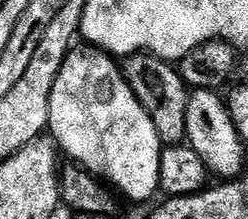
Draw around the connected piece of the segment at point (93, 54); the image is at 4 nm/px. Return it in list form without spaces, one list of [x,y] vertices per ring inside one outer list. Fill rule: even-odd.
[[[91,46],[73,47],[50,94],[50,118],[47,131],[56,141],[61,153],[68,152],[69,161],[111,186],[128,200],[148,200],[160,192],[160,154],[162,145],[150,114],[142,110],[134,90],[126,82],[121,65],[109,53]]]

